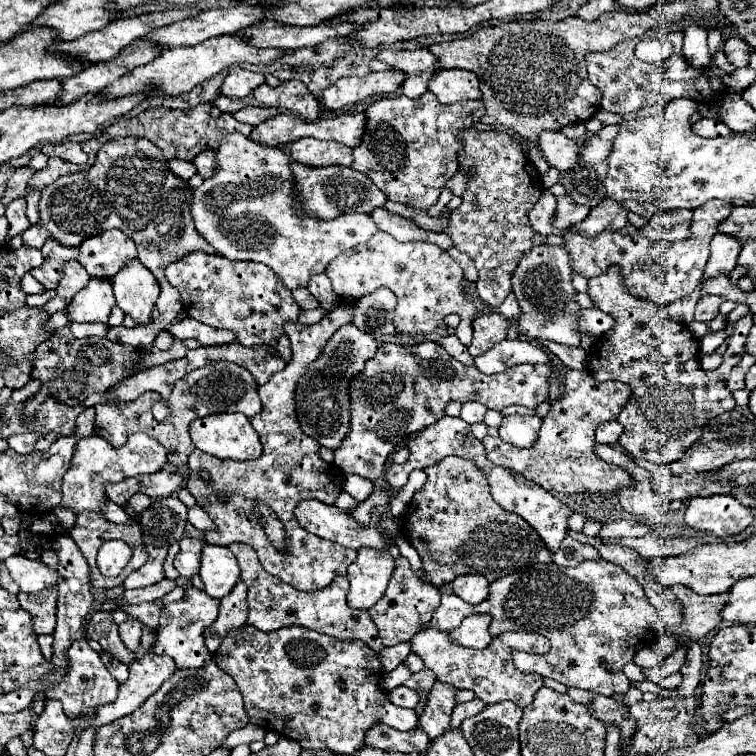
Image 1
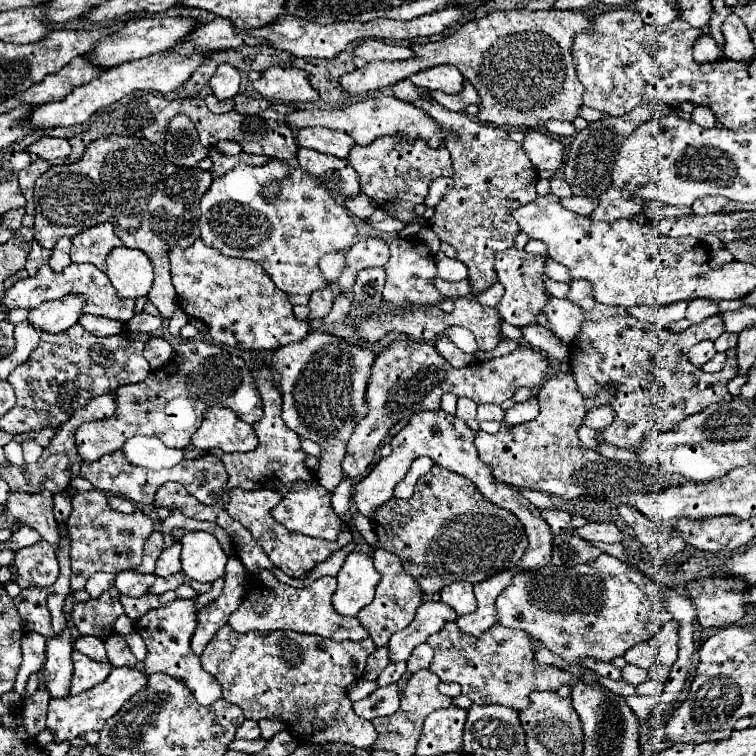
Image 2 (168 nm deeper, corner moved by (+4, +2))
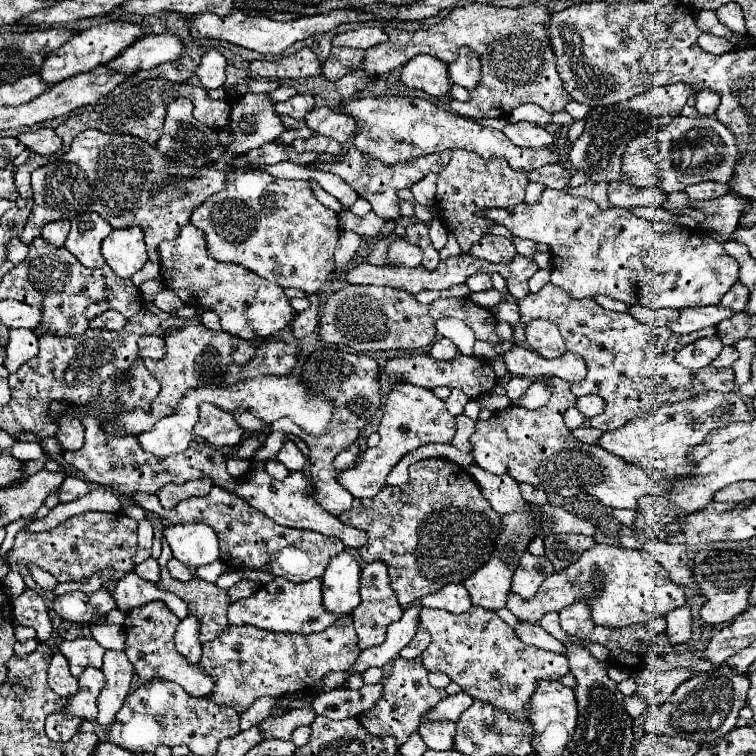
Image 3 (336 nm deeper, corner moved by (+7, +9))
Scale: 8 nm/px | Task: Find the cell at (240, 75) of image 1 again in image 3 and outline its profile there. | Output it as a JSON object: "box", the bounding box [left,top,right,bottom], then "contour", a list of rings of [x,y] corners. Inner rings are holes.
{"box":[195,50,227,88],"contour":[[[209,50],[203,56],[195,74],[205,88],[221,88],[225,84],[225,66],[227,60],[217,50]]]}

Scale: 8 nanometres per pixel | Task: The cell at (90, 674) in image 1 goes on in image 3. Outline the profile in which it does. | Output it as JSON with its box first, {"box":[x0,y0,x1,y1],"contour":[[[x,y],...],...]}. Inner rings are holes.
{"box":[59,638,105,678],"contour":[[[77,638],[77,640],[63,640],[59,652],[67,658],[71,666],[71,674],[79,678],[87,666],[101,668],[105,648],[93,638]]]}

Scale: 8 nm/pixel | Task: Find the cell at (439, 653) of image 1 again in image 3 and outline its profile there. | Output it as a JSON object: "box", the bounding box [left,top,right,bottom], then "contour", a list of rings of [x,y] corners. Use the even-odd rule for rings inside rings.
{"box":[421,606,569,718],"contour":[[[475,606],[463,614],[425,608],[421,610],[421,624],[431,634],[431,644],[421,654],[429,672],[447,674],[471,698],[491,702],[517,718],[525,718],[525,704],[539,680],[559,680],[569,674],[567,656],[527,646],[495,612]]]}

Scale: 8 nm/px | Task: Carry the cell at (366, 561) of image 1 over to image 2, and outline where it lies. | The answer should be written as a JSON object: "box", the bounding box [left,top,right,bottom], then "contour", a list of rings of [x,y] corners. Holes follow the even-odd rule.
{"box":[332,551,380,617],"contour":[[[352,551],[340,567],[336,579],[338,589],[332,595],[332,607],[340,615],[356,617],[360,609],[372,603],[374,587],[380,581],[380,573],[376,573],[370,555]]]}

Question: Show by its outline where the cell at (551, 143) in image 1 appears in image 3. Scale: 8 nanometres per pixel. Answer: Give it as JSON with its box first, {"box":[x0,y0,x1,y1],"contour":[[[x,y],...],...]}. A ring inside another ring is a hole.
{"box":[503,122,553,148],"contour":[[[517,122],[517,124],[509,124],[503,128],[503,134],[517,146],[523,148],[545,148],[553,144],[553,136],[531,122]]]}

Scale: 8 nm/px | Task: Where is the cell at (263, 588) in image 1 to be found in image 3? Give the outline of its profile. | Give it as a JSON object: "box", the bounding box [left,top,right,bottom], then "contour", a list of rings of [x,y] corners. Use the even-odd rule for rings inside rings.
{"box":[229,578,343,634],"contour":[[[275,578],[275,580],[271,580],[269,584],[265,584],[265,586],[261,586],[255,594],[251,594],[249,598],[245,598],[245,600],[237,600],[237,602],[231,602],[231,606],[229,606],[229,624],[235,624],[235,626],[243,626],[243,624],[249,624],[249,626],[257,626],[257,628],[263,628],[263,630],[273,630],[273,632],[293,632],[293,634],[311,634],[311,632],[323,632],[325,628],[329,628],[333,622],[337,622],[339,618],[343,618],[343,616],[339,616],[339,614],[327,614],[327,610],[325,610],[325,606],[321,606],[321,578],[313,578],[313,580],[307,580],[307,582],[291,582],[291,580],[283,580],[283,578]]]}

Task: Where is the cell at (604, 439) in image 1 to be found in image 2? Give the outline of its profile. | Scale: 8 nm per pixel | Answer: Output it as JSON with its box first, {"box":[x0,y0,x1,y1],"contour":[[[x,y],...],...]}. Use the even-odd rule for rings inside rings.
{"box":[582,405,614,431],"contour":[[[602,405],[602,407],[596,407],[596,409],[588,411],[582,423],[588,425],[588,427],[592,427],[594,431],[600,431],[606,425],[610,425],[612,421],[614,421],[614,411],[608,405]]]}

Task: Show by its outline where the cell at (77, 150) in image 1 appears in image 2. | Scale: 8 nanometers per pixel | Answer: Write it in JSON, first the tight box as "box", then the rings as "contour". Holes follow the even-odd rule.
{"box":[28,137,70,161],"contour":[[[42,137],[36,143],[28,147],[28,153],[36,153],[38,157],[52,161],[52,159],[66,159],[70,155],[68,139],[54,139],[54,137]]]}

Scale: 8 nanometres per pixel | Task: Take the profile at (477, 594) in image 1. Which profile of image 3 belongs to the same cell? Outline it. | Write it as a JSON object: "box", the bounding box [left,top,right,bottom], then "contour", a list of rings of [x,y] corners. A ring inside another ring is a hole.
{"box":[421,584,471,614],"contour":[[[449,584],[449,586],[443,586],[441,590],[437,590],[435,594],[425,596],[421,600],[421,604],[425,608],[441,608],[441,610],[447,610],[453,614],[461,614],[471,608],[471,598],[463,584]]]}

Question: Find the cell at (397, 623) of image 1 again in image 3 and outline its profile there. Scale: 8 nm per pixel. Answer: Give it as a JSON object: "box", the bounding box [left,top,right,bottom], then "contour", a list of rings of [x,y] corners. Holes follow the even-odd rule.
{"box":[353,560,403,648],"contour":[[[377,560],[377,562],[369,562],[365,564],[363,572],[361,572],[361,604],[353,610],[353,622],[355,622],[355,630],[357,630],[357,638],[359,638],[359,648],[371,648],[371,646],[379,646],[381,642],[385,642],[385,632],[387,626],[397,622],[397,618],[401,618],[403,608],[399,606],[391,582],[389,582],[389,572],[385,568],[385,562]]]}

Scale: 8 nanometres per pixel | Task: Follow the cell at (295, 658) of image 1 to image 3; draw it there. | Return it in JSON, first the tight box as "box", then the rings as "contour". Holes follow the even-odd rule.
{"box":[199,616,361,714],"contour":[[[343,616],[319,634],[277,634],[257,630],[255,626],[225,626],[211,642],[203,644],[199,666],[215,678],[215,690],[209,696],[217,704],[229,704],[239,714],[253,700],[263,696],[281,698],[285,694],[311,692],[329,672],[349,672],[357,662],[361,648],[357,644],[351,616]]]}

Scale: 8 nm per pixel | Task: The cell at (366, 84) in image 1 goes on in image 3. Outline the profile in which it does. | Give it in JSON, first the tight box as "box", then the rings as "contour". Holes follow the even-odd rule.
{"box":[361,4,571,120],"contour":[[[467,4],[467,6],[453,8],[453,12],[443,22],[439,22],[427,30],[407,32],[407,30],[387,26],[385,32],[389,34],[389,40],[385,44],[379,44],[379,46],[365,50],[365,62],[361,64],[361,70],[367,76],[385,76],[419,54],[431,54],[443,62],[455,62],[459,48],[469,46],[477,54],[477,58],[481,60],[481,85],[477,85],[475,90],[469,91],[469,102],[452,99],[448,106],[450,112],[467,116],[467,118],[475,118],[475,120],[479,120],[479,118],[507,118],[513,108],[517,108],[525,102],[539,104],[541,108],[545,108],[551,114],[563,112],[567,102],[571,102],[571,96],[565,90],[561,76],[557,74],[557,68],[555,68],[557,56],[553,54],[553,48],[549,42],[549,18],[551,18],[551,14],[553,12],[541,4],[523,4],[517,8],[497,8],[497,6],[489,6],[489,4]]]}

